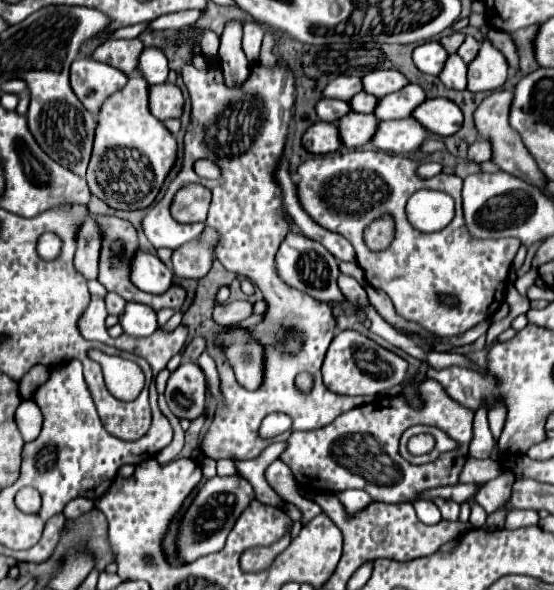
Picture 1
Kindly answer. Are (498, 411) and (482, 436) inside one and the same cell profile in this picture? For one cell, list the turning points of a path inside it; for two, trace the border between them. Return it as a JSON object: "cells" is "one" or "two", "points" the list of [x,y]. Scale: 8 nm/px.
{"cells":"two","points":[[488,411],[489,426],[496,443]]}

